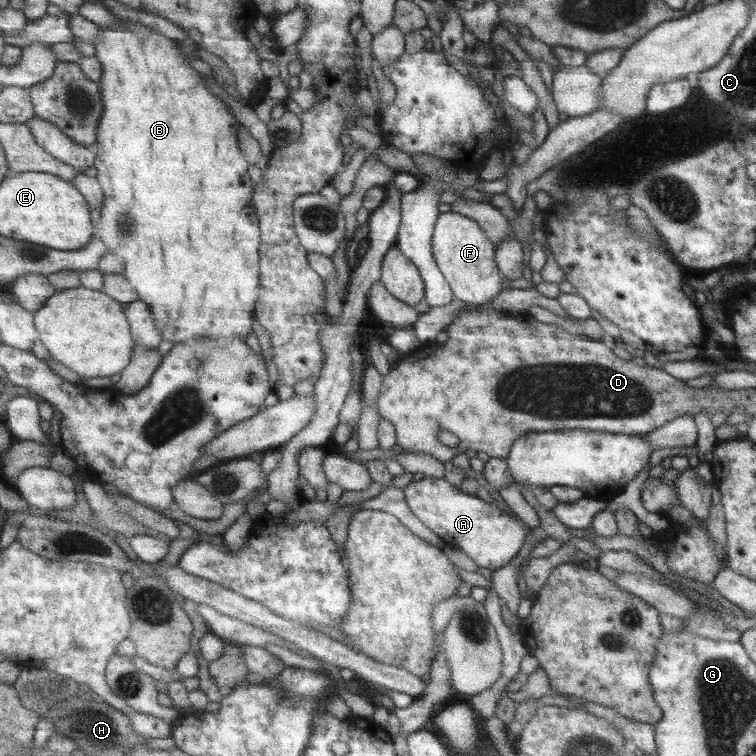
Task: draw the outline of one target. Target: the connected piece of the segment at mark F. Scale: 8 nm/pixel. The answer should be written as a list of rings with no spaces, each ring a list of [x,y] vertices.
[[[453,212],[440,213],[433,224],[430,243],[437,268],[454,299],[481,306],[501,292],[502,275],[493,261],[494,246],[471,218]]]

